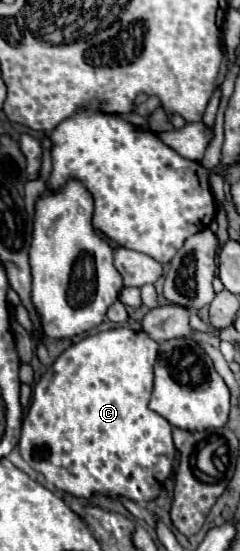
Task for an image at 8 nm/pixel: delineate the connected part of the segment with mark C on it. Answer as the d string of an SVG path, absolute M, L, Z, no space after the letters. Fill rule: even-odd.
M132 328L98 332L64 350L36 384L28 416L22 424L18 452L30 468L44 474L50 486L80 498L88 498L92 492L122 494L134 502L156 498L162 482L172 472L176 456L172 426L148 408L158 350L160 344L156 340L146 332L136 332Z

